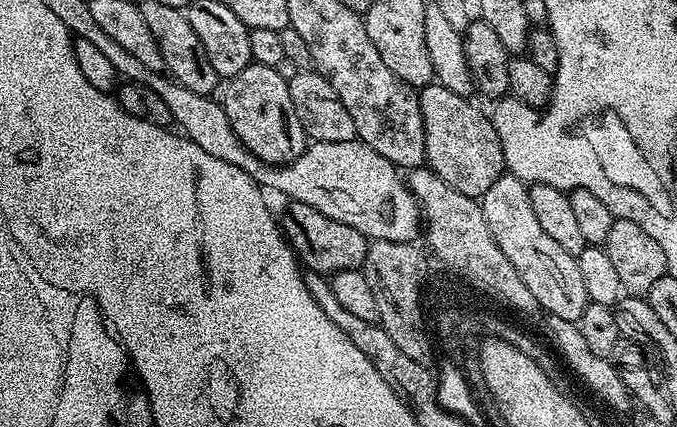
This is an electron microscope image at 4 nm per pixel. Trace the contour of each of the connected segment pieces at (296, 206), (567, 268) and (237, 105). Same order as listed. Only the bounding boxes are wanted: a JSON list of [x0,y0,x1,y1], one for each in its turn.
[[278,201,369,274],[480,174,589,321],[222,64,306,166]]

